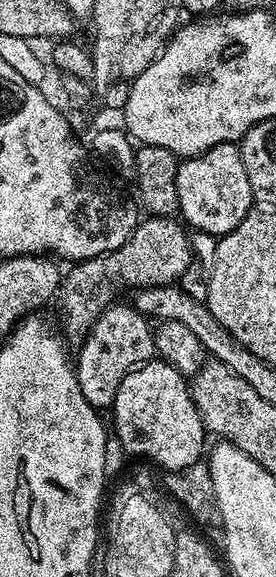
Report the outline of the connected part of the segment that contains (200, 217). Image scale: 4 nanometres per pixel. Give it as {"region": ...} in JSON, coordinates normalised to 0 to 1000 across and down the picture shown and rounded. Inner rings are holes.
{"region":[[[793,248],[728,269],[670,274],[645,293],[649,371],[685,395],[786,411],[833,404],[920,359],[891,286],[855,248]]]}

